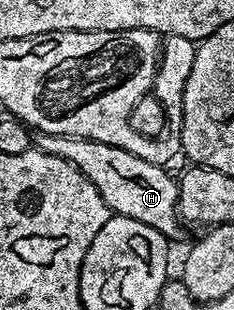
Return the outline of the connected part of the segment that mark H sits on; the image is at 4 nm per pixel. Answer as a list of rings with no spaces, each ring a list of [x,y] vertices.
[[[41,132],[35,137],[34,144],[41,152],[54,154],[73,164],[95,186],[98,194],[102,194],[106,206],[115,215],[134,218],[134,222],[142,222],[158,230],[169,241],[176,242],[179,238],[182,229],[178,208],[180,185],[161,165],[146,162],[146,158],[138,158],[118,146],[83,140],[77,136]]]

